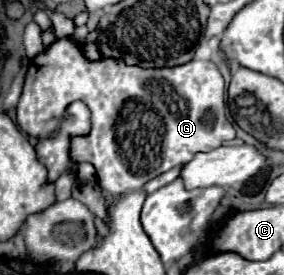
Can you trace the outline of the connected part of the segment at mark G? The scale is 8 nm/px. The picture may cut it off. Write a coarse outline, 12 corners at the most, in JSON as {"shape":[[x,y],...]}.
{"shape":[[63,37],[31,59],[17,125],[121,195],[235,137],[211,61],[89,61]]}

